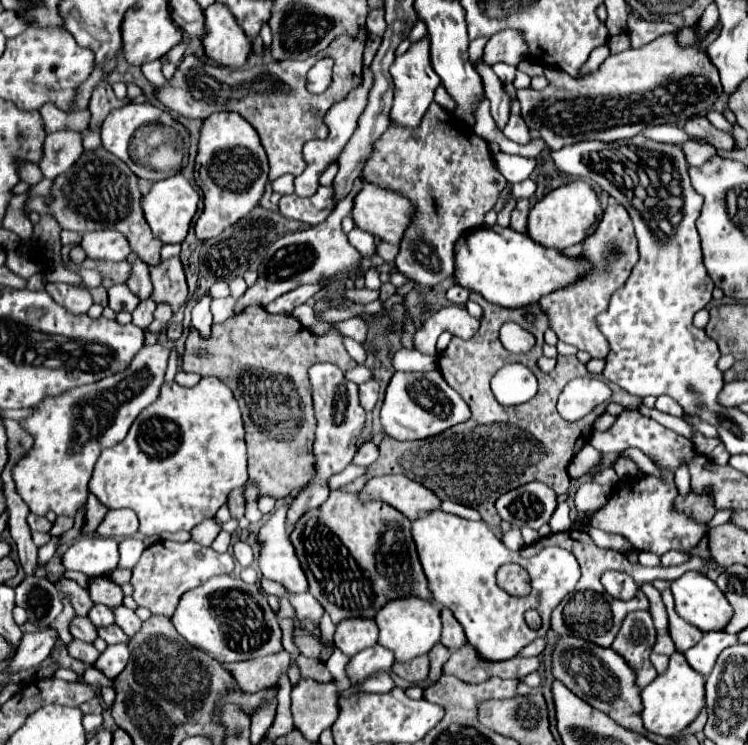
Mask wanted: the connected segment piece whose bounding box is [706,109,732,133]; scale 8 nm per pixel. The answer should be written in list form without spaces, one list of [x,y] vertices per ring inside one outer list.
[[[709,109],[706,117],[716,128],[732,133],[732,126],[729,124],[729,122],[727,122],[726,118],[723,116],[722,113],[714,109]]]

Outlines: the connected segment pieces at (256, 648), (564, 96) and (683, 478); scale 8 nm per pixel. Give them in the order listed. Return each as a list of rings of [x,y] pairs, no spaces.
[[[213,576],[205,584],[185,592],[171,620],[177,632],[193,648],[219,662],[251,660],[283,650],[281,628],[267,598],[261,594],[257,584],[245,584],[239,578]]]
[[[663,34],[651,44],[637,48],[637,50],[625,50],[621,54],[609,56],[597,70],[573,78],[567,72],[561,72],[559,68],[547,68],[549,86],[545,90],[517,90],[515,98],[521,106],[521,116],[527,122],[529,128],[539,130],[541,138],[547,142],[551,150],[559,150],[567,144],[583,142],[583,140],[601,140],[601,142],[615,142],[623,138],[633,138],[641,134],[645,128],[655,124],[683,124],[693,116],[705,114],[707,108],[713,106],[713,102],[723,94],[719,72],[713,68],[711,60],[705,52],[699,52],[699,44],[693,48],[681,48],[673,34]]]
[[[683,464],[674,474],[674,482],[681,496],[686,496],[690,490],[690,475]]]

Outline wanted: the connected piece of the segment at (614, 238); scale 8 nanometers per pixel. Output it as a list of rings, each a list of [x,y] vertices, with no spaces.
[[[621,204],[607,206],[595,232],[587,236],[581,242],[581,246],[583,250],[579,256],[585,256],[585,260],[593,264],[595,274],[585,276],[585,280],[577,280],[577,284],[569,284],[569,288],[559,288],[557,292],[551,292],[549,296],[543,296],[539,302],[541,308],[549,314],[551,328],[561,342],[589,352],[591,358],[605,358],[609,352],[609,344],[605,336],[599,332],[595,316],[607,308],[611,294],[625,284],[633,266],[637,264],[637,238],[627,210]]]

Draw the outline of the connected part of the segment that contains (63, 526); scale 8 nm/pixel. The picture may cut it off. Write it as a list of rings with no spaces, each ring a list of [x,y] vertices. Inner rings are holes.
[[[57,516],[49,534],[51,534],[51,538],[55,538],[55,536],[61,536],[63,532],[67,532],[69,528],[73,528],[73,520],[69,520],[69,516]]]

